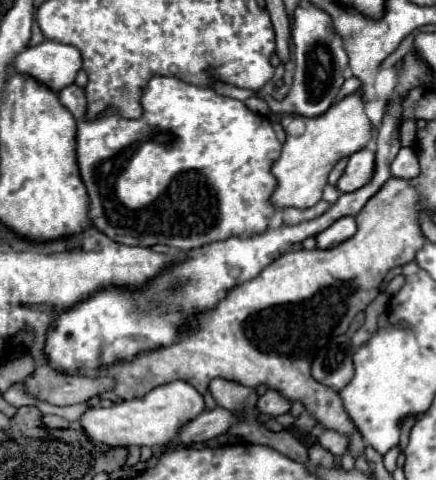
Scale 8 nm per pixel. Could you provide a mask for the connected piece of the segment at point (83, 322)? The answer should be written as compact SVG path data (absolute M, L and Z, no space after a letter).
M386 106L376 136L376 172L370 184L362 186L356 192L342 194L320 218L296 226L268 228L266 232L252 238L228 238L208 244L204 248L190 250L184 262L170 266L142 290L128 292L120 288L106 288L96 292L92 298L62 312L52 324L44 348L50 364L62 372L80 370L88 374L106 368L118 360L132 360L142 350L170 346L176 340L180 326L186 324L190 316L212 310L234 284L242 284L258 276L264 266L286 254L294 242L302 242L308 236L318 236L338 218L356 216L364 208L364 204L380 190L380 186L392 176L390 164L400 148L400 118L396 118L396 106Z

